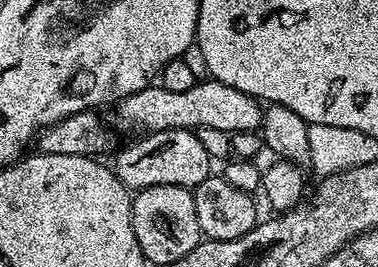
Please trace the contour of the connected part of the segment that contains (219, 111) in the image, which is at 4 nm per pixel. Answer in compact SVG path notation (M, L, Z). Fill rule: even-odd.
M205 78L191 90L167 90L160 86L150 86L117 101L116 127L133 134L148 134L172 128L196 130L201 127L223 130L227 133L256 132L261 127L262 101L256 96L243 94L235 86L227 86L212 78Z

